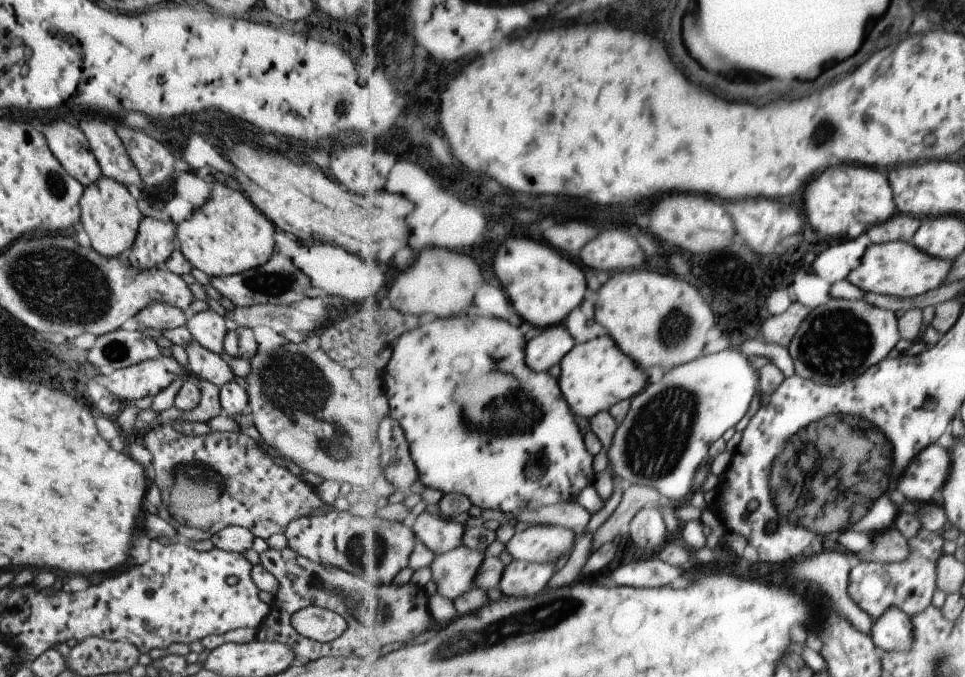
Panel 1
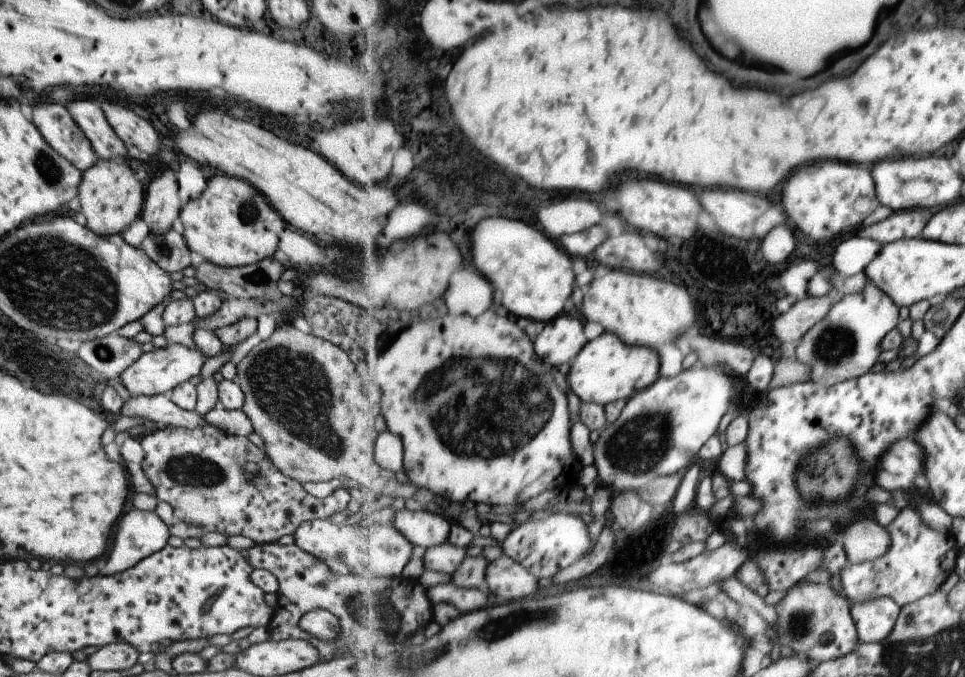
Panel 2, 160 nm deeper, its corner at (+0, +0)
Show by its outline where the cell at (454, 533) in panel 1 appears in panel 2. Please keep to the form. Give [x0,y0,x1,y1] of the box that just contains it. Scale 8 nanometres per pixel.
[390,506,452,549]

